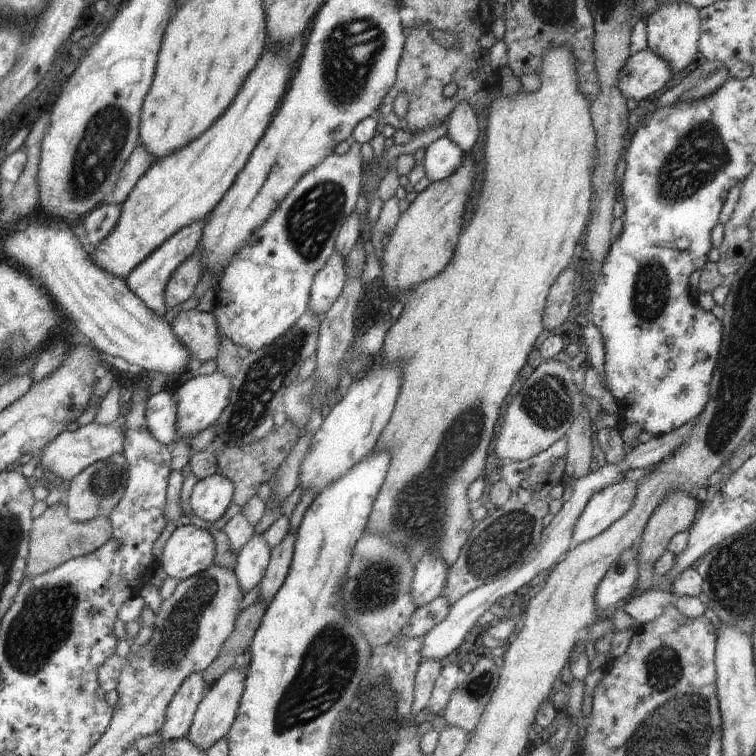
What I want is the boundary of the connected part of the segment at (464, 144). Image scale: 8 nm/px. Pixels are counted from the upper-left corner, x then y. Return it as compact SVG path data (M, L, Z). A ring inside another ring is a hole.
M462 101L446 121L447 137L466 154L473 151L480 134L481 119L469 102Z

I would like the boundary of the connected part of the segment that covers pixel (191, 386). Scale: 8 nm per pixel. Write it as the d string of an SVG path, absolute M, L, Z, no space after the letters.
M218 371L211 375L198 375L184 382L176 393L176 432L178 439L193 438L208 426L216 425L223 408L226 408L229 403L230 393L231 380Z

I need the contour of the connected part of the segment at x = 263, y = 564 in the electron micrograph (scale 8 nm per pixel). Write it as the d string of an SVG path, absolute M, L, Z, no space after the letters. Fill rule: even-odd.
M254 534L242 547L242 550L239 550L236 568L233 571L243 595L261 583L270 557L271 550L264 540L263 534Z

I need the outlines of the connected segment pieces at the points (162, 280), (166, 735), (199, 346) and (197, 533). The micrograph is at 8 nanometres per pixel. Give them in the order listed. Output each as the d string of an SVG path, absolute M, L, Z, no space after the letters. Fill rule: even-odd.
M206 216L202 221L195 222L178 231L174 236L171 236L160 248L157 248L151 255L148 255L148 258L143 263L140 263L125 280L128 288L159 317L164 317L168 309L163 297L166 283L170 280L172 273L198 250L203 226L208 217Z
M192 673L176 691L165 712L162 728L157 735L164 742L177 741L187 736L196 709L206 693L202 673Z
M190 309L187 312L176 312L178 316L173 320L173 333L181 340L181 343L187 348L191 358L196 358L200 362L208 362L208 360L216 360L219 355L221 345L221 330L217 325L217 320L212 313Z
M196 525L176 527L162 550L161 567L168 577L184 580L213 564L215 540Z

